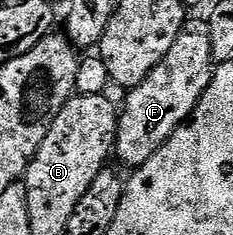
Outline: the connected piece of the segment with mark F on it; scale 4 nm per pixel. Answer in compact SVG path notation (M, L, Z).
M187 19L168 55L164 55L164 59L152 67L148 79L125 94L126 106L121 106L118 114L118 134L113 152L127 165L127 170L133 171L148 163L159 147L190 119L199 99L210 85L215 68L209 24L205 20Z

